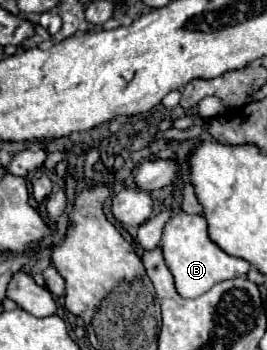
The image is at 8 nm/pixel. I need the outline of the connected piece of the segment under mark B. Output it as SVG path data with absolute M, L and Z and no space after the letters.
M174 213L162 231L162 255L168 265L168 269L174 275L176 291L182 297L196 299L208 289L212 289L216 283L226 279L236 279L248 273L250 263L244 259L236 259L228 253L224 253L214 241L208 239L208 225L202 215L188 215L188 213Z

